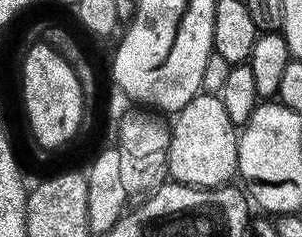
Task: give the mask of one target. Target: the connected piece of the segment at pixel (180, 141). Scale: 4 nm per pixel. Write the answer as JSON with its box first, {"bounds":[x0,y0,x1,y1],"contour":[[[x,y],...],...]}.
{"bounds":[167,92,239,189],"contour":[[[200,92],[180,109],[170,126],[171,142],[167,156],[167,172],[172,182],[191,185],[195,189],[218,189],[239,171],[237,126],[229,119],[219,95]]]}

